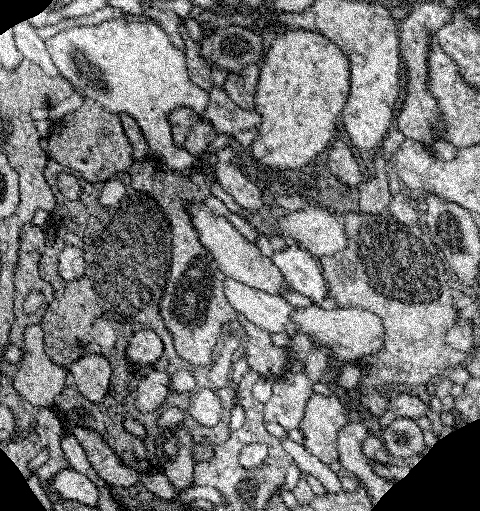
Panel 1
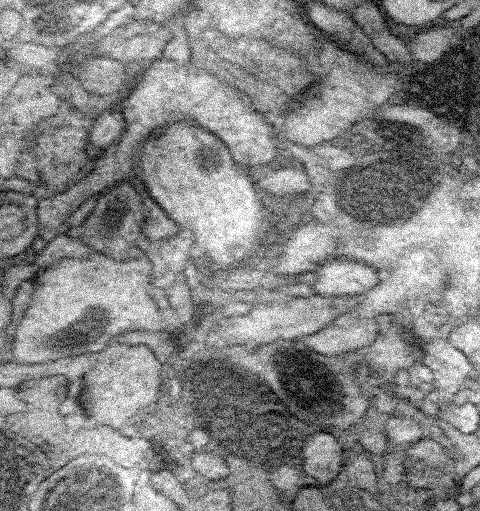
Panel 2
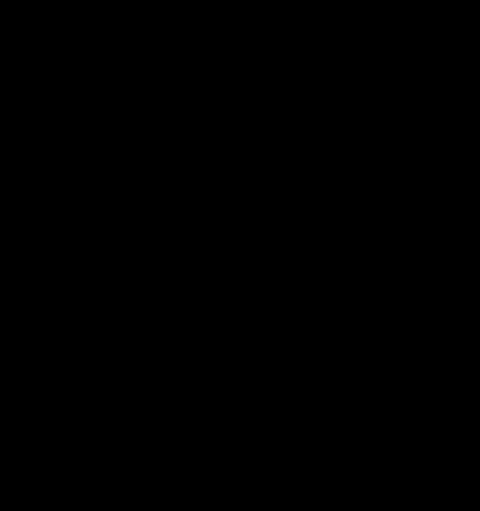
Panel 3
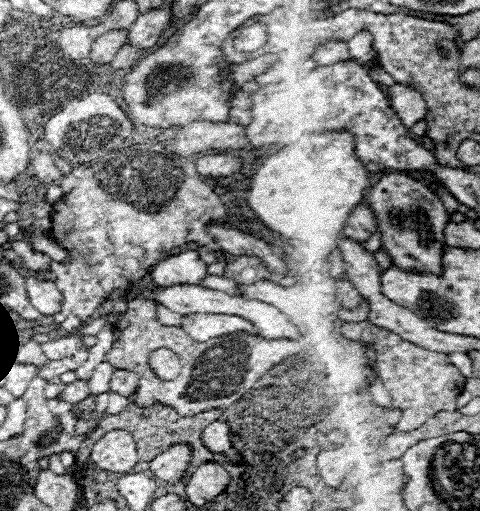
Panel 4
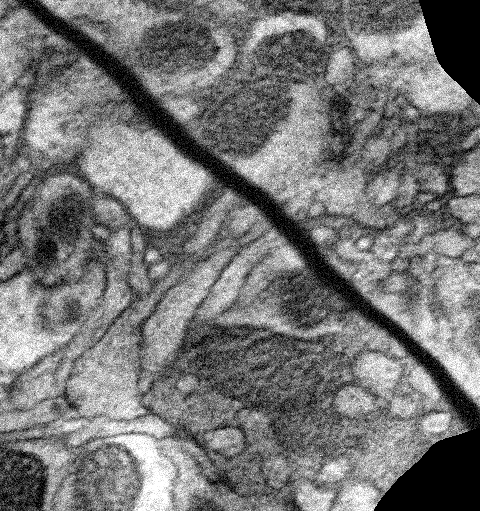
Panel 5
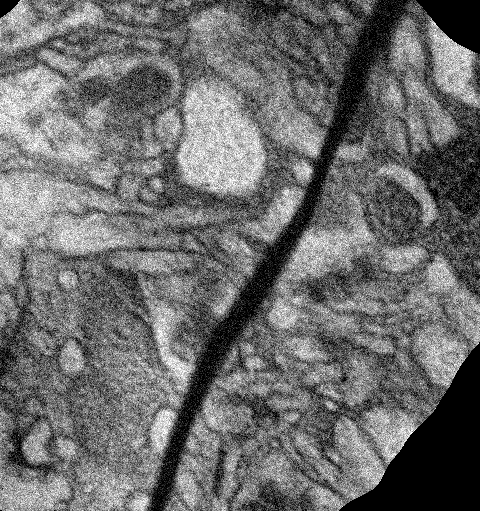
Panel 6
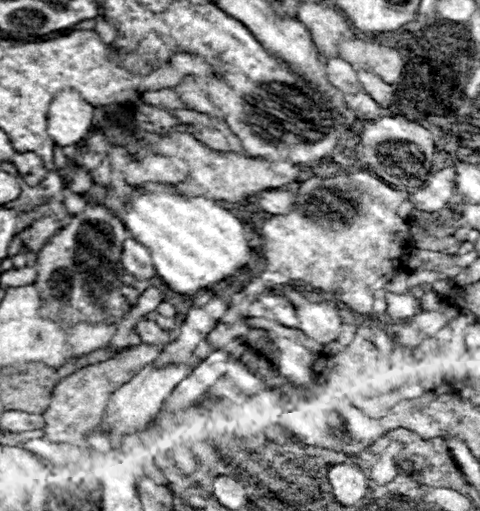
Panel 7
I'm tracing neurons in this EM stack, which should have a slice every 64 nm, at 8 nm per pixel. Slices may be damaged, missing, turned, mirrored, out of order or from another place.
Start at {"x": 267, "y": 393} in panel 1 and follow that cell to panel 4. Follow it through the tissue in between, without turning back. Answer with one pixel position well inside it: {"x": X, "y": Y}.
{"x": 98, "y": 383}

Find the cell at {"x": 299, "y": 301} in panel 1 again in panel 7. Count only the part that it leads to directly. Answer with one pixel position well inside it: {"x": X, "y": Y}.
{"x": 225, "y": 334}

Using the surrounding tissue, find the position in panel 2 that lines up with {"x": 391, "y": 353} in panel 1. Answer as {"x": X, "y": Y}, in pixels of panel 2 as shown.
{"x": 460, "y": 245}

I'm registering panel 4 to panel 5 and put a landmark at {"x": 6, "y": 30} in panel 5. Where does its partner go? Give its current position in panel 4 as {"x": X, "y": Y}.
{"x": 378, "y": 25}

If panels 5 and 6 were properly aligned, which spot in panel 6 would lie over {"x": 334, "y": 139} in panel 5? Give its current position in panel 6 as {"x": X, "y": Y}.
{"x": 335, "y": 284}

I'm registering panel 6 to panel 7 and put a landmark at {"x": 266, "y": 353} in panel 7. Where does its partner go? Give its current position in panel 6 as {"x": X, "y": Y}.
{"x": 210, "y": 287}

